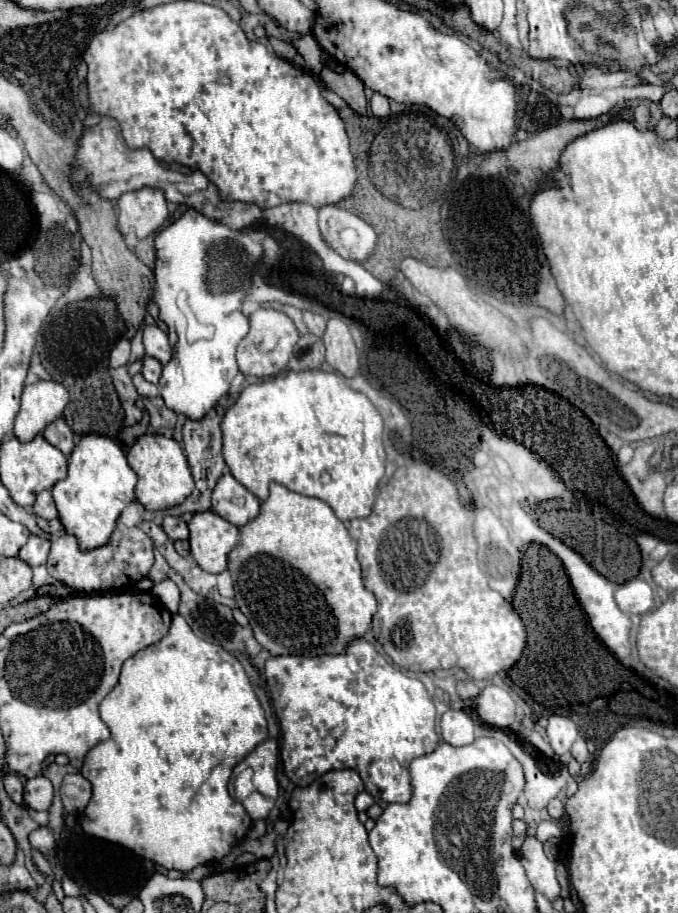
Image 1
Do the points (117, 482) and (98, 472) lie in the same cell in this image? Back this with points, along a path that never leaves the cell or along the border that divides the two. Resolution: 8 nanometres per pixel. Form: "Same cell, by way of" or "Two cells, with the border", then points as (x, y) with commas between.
Same cell, by way of (108, 475)

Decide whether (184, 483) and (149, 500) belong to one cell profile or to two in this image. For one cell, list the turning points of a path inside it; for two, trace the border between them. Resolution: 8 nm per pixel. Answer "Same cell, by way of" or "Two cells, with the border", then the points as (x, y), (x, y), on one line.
Same cell, by way of (164, 490)

